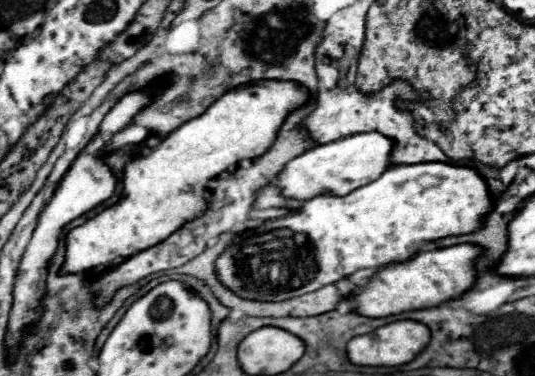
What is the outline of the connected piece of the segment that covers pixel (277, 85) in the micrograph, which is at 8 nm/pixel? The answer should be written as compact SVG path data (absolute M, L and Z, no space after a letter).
M261 80L223 94L217 102L213 102L213 106L209 106L209 110L205 110L205 114L185 122L175 132L171 132L149 156L135 158L125 166L123 198L67 234L67 252L61 272L99 272L111 268L119 260L123 262L133 254L163 242L185 222L199 218L207 210L207 182L217 178L221 172L233 172L241 160L255 160L263 156L273 146L285 118L293 110L301 108L307 100L309 90L289 80Z

